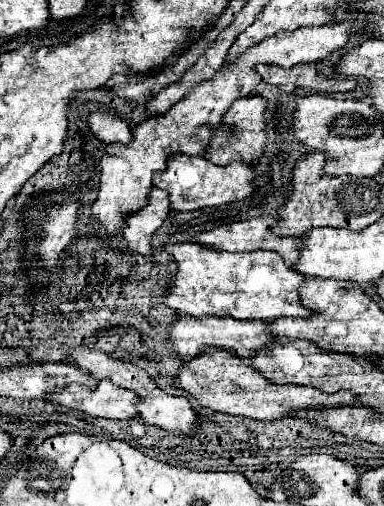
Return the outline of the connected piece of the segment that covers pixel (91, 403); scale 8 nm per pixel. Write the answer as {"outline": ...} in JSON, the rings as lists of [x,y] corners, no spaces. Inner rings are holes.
{"outline":[[[109,379],[99,381],[95,389],[71,383],[61,391],[51,393],[47,401],[103,419],[133,419],[137,415],[137,397],[123,387],[113,385]]]}

